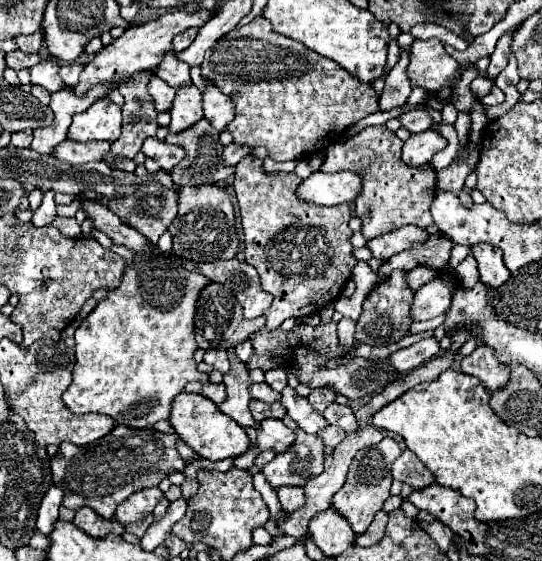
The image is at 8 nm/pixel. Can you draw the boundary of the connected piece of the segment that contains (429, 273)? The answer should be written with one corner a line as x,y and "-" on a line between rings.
417,266
415,270
409,272
407,282
409,282
409,286
411,286
413,290
419,290
423,284
435,280
437,276
439,276
439,272
437,272
435,268
419,268
419,266

